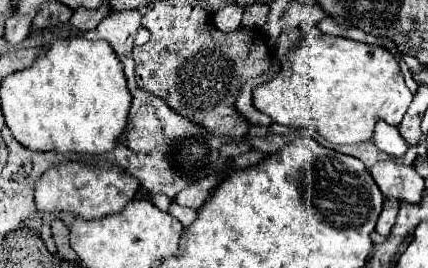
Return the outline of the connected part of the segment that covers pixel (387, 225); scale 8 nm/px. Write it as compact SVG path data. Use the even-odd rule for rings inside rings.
M386 198L384 200L384 208L382 208L382 214L378 218L378 224L376 224L376 232L382 234L382 236L388 236L392 226L396 224L396 216L398 216L398 208L400 208L400 202L394 200L394 198Z

